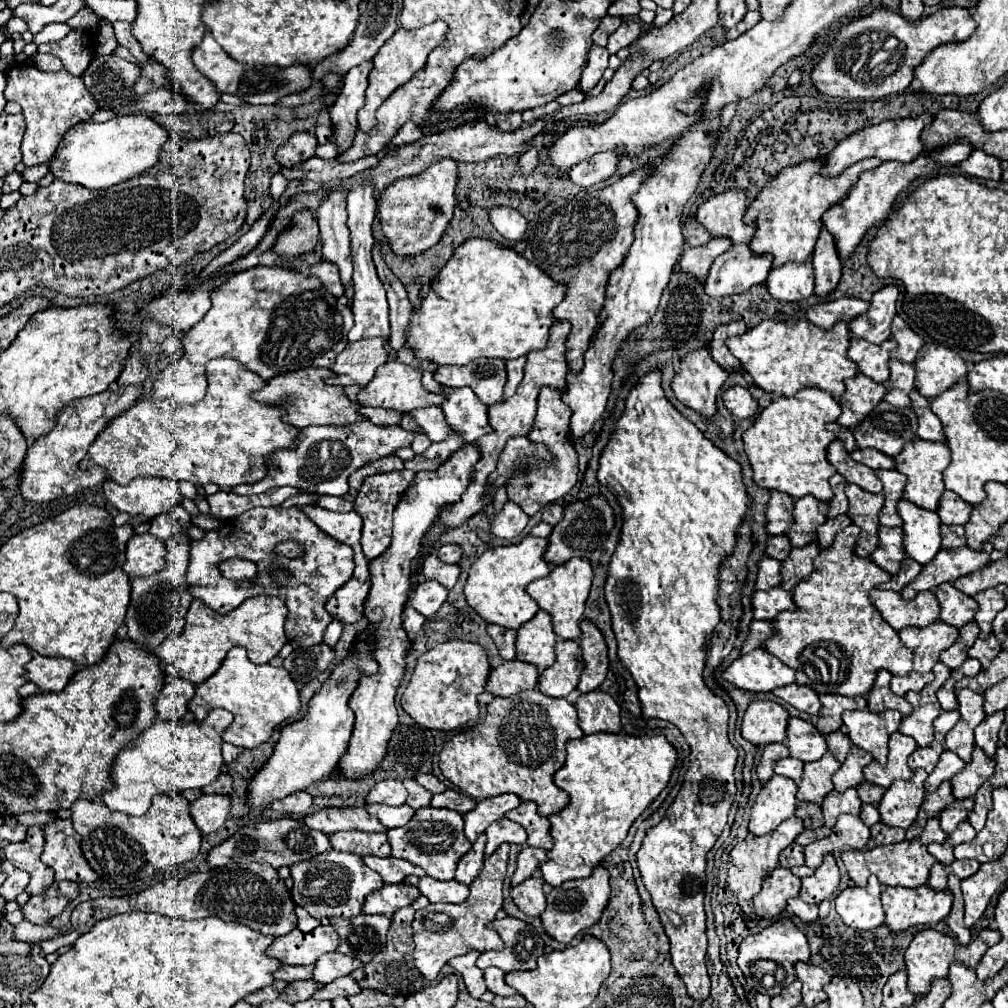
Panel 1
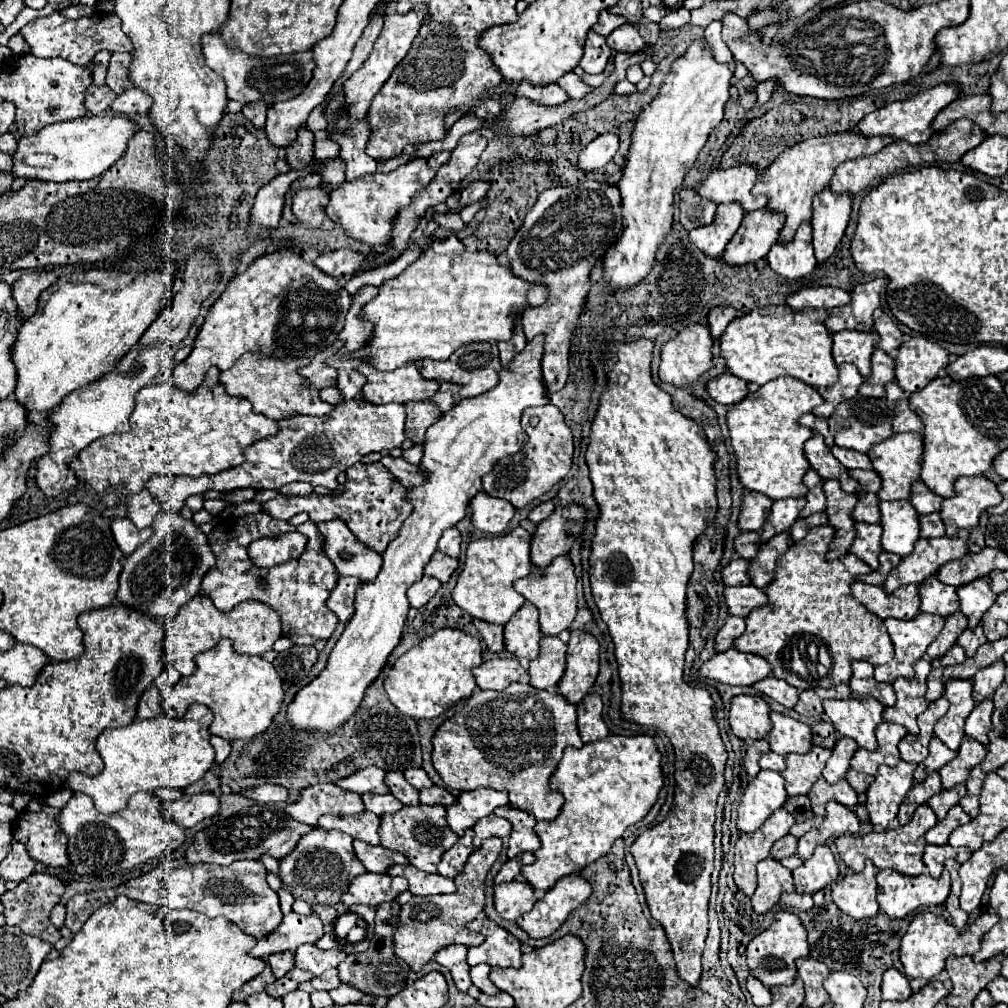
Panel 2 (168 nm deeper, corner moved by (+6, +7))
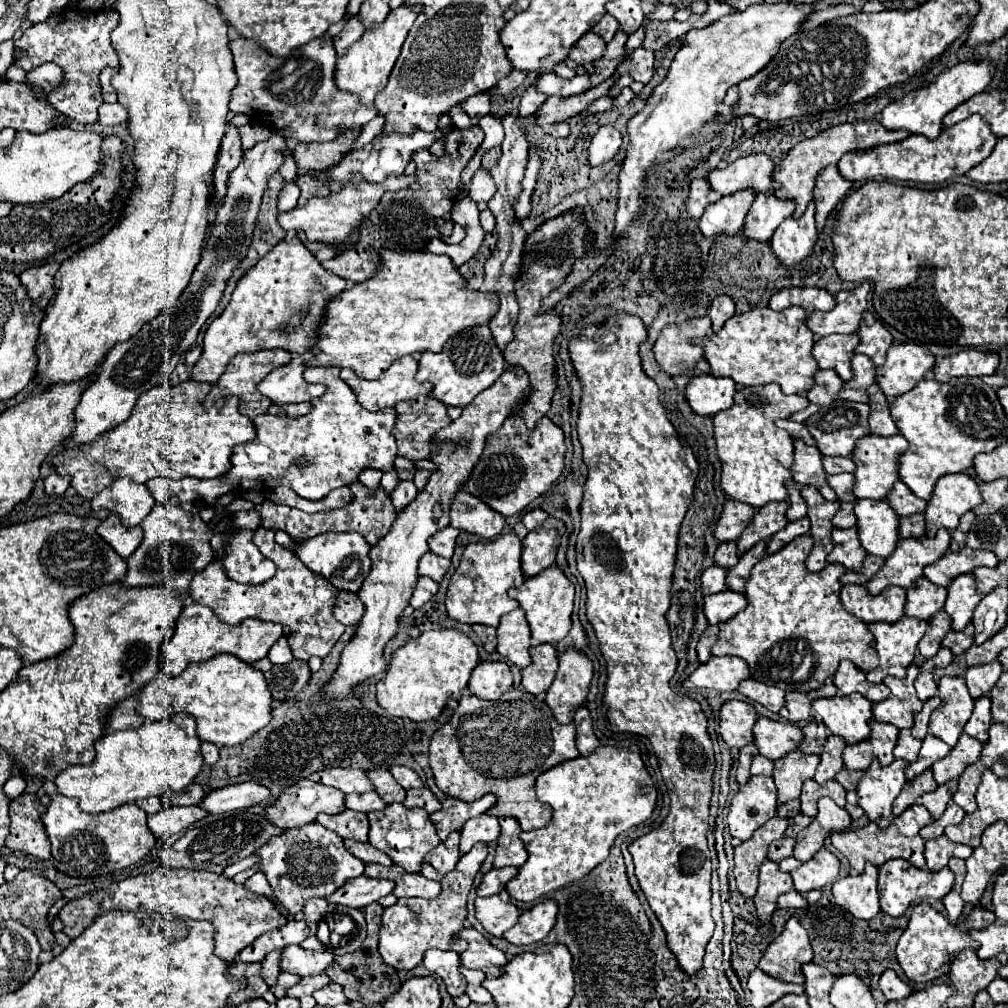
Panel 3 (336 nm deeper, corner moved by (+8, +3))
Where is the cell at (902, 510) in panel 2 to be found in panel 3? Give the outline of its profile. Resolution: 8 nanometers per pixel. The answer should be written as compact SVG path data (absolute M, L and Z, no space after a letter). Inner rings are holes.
M857 500L855 504L859 540L867 554L889 558L901 540L899 514L887 500Z

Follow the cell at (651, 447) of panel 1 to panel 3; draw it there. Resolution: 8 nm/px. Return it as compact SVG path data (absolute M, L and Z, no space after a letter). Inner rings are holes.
M621 314L621 316L611 316L609 320L605 320L603 324L597 326L587 326L571 344L569 344L569 352L571 352L571 362L573 368L577 372L577 376L581 378L583 384L583 396L581 396L581 410L579 410L579 442L583 446L583 462L587 464L587 482L585 482L585 492L583 492L583 502L581 502L581 532L577 536L577 570L585 580L587 586L587 618L595 628L595 634L599 638L599 648L607 660L607 692L603 696L603 704L607 706L607 720L611 724L613 732L631 732L631 734L639 734L651 740L655 754L659 758L659 768L661 768L661 776L663 782L669 790L671 796L671 810L669 816L665 818L665 822L661 824L661 828L651 830L645 836L639 836L635 842L631 842L629 852L633 856L635 862L635 876L639 880L639 886L643 890L643 894L647 896L647 902L651 906L651 910L655 912L657 920L661 922L665 934L667 934L667 944L671 948L671 952L677 956L679 966L683 968L683 972L687 972L689 976L697 974L703 962L703 954L705 954L705 946L713 934L715 922L711 918L711 856L709 856L709 848L707 848L707 820L709 820L709 802L711 802L711 792L713 792L713 770L715 770L715 756L713 756L713 742L709 738L707 732L707 718L701 710L701 704L693 698L679 698L673 694L673 690L669 688L669 680L675 674L677 668L677 656L675 650L671 646L671 628L667 624L667 612L671 608L671 584L673 584L673 570L675 570L675 558L677 558L677 542L679 542L679 528L681 522L689 510L689 506L695 500L695 480L697 480L697 472L699 472L699 464L697 458L691 450L689 444L685 444L677 430L673 428L673 424L667 418L665 408L659 402L659 388L657 384L643 372L641 368L641 358L639 358L639 346L647 340L647 328L643 326L639 316L633 314Z

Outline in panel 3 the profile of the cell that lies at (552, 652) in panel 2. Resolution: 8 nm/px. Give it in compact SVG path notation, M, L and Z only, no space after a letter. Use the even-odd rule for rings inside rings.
M533 644L531 664L523 670L523 686L531 694L543 694L557 672L557 650L553 644Z

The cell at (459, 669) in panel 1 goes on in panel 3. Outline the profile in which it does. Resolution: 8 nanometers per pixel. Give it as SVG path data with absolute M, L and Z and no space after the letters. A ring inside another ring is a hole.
M429 630L401 646L383 680L377 682L377 702L389 714L413 722L431 720L441 714L449 700L459 700L467 690L471 670L479 664L475 642L459 630Z

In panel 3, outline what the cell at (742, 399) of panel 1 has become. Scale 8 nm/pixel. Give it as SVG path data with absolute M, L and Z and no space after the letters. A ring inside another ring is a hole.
M711 374L693 376L687 386L687 402L691 408L701 414L717 414L719 410L727 410L733 406L733 396L737 388L731 378L717 378Z

